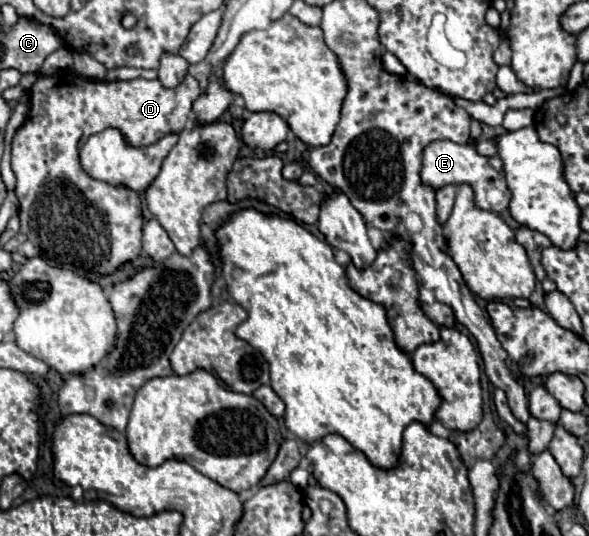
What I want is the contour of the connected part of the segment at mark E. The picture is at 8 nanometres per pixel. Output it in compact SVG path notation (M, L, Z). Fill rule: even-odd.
M436 140L430 142L424 150L424 158L422 158L422 182L430 184L432 188L442 188L446 184L470 184L474 188L476 194L476 204L484 210L492 210L492 212L502 212L508 208L510 202L510 190L504 182L504 170L502 170L500 156L482 156L478 154L474 144L456 144L450 140ZM492 190L500 190L502 192L502 200L500 204L494 204L492 200Z

